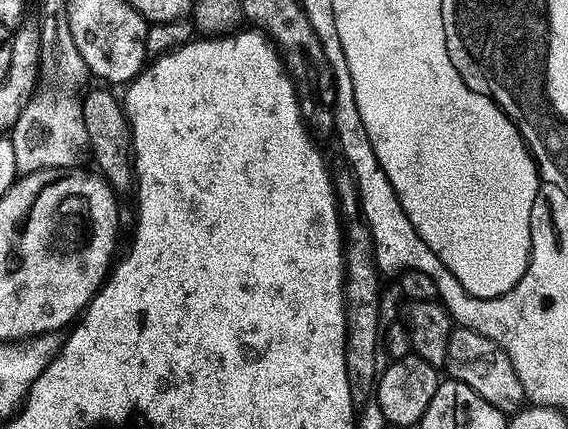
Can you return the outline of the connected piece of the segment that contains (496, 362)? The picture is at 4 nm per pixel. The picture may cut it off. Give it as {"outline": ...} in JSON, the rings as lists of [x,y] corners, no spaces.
{"outline":[[[454,328],[449,334],[447,361],[448,376],[452,380],[467,383],[497,409],[517,411],[522,408],[523,402],[526,400],[523,383],[519,383],[519,375],[515,375],[515,367],[511,363],[511,359],[490,337],[484,337],[482,333],[477,333],[474,329]]]}

